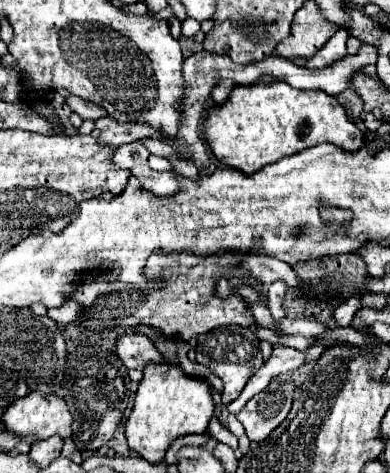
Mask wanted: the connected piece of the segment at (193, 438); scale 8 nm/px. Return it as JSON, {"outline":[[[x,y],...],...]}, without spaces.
{"outline":[[[187,435],[187,437],[181,437],[181,439],[177,439],[169,449],[173,451],[173,453],[177,453],[181,447],[185,447],[185,445],[205,445],[205,441],[207,441],[207,435]]]}

